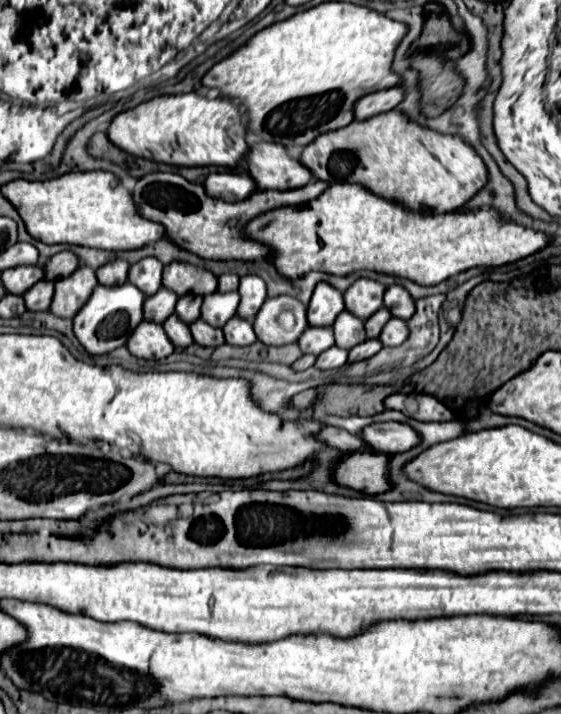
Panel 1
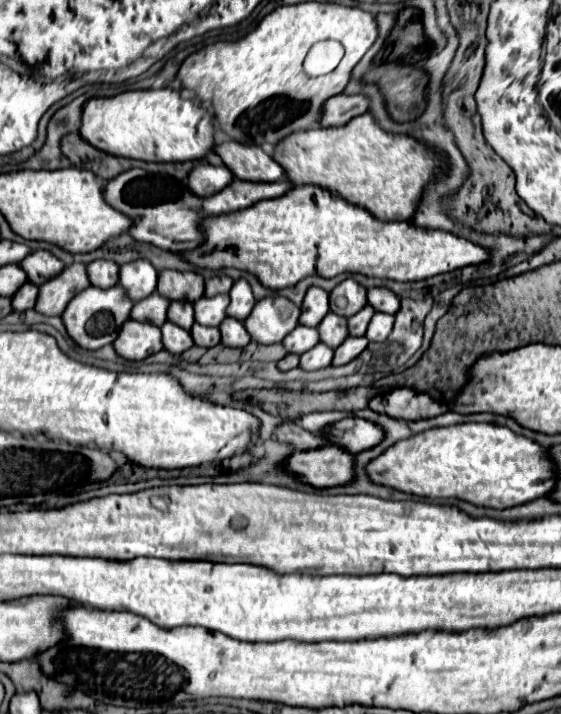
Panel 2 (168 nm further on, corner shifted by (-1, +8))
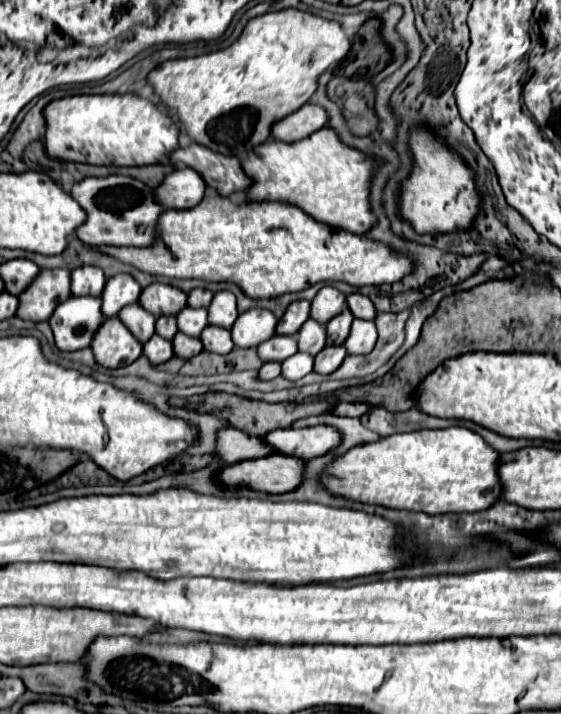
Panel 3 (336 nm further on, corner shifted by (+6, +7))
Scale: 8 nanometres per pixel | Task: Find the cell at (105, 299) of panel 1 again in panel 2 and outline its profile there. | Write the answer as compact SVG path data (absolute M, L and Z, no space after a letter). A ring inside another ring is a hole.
M116 284L114 288L102 290L96 286L88 286L84 292L80 292L80 296L72 298L68 308L62 314L62 320L66 324L68 334L74 338L74 342L86 350L98 350L106 344L112 344L122 328L122 324L130 318L130 310L132 310L134 302L128 296L128 290L122 288L120 284Z

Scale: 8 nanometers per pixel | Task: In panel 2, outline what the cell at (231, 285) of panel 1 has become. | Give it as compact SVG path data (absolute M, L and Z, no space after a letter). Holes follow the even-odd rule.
M212 276L210 280L206 280L206 292L204 296L216 296L222 292L230 292L234 280L230 276Z

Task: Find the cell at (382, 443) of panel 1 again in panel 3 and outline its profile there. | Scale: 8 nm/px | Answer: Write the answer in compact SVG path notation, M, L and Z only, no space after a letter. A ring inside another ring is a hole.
M317 425L307 429L277 429L267 433L265 441L273 445L273 453L285 453L289 457L301 457L307 461L337 447L341 435L333 427Z

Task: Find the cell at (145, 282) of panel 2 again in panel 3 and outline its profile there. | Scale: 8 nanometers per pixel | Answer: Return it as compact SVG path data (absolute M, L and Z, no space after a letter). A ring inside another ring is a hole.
M115 275L107 279L101 295L101 311L105 317L115 317L125 305L131 305L139 299L141 287L131 275Z

